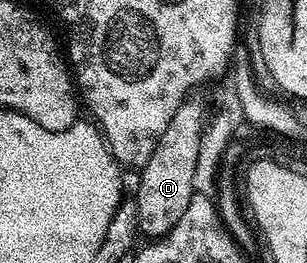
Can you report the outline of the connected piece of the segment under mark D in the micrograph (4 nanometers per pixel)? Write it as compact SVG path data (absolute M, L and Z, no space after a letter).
M195 99L183 101L176 115L168 123L162 138L156 143L152 155L142 166L138 177L138 194L132 197L138 208L138 228L146 239L165 237L176 223L180 223L188 203L195 197L193 175L196 172L197 155L201 150L202 136L208 125L208 113Z

